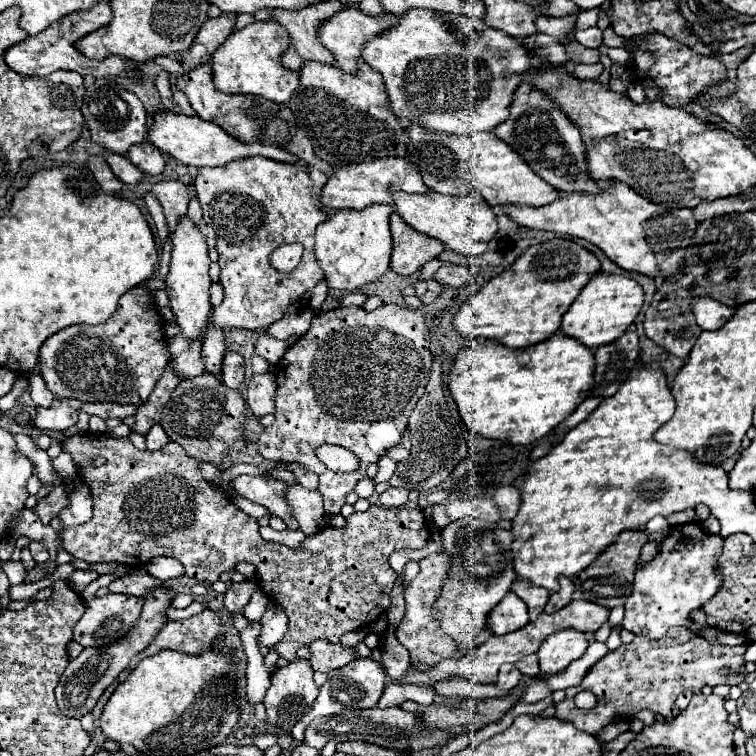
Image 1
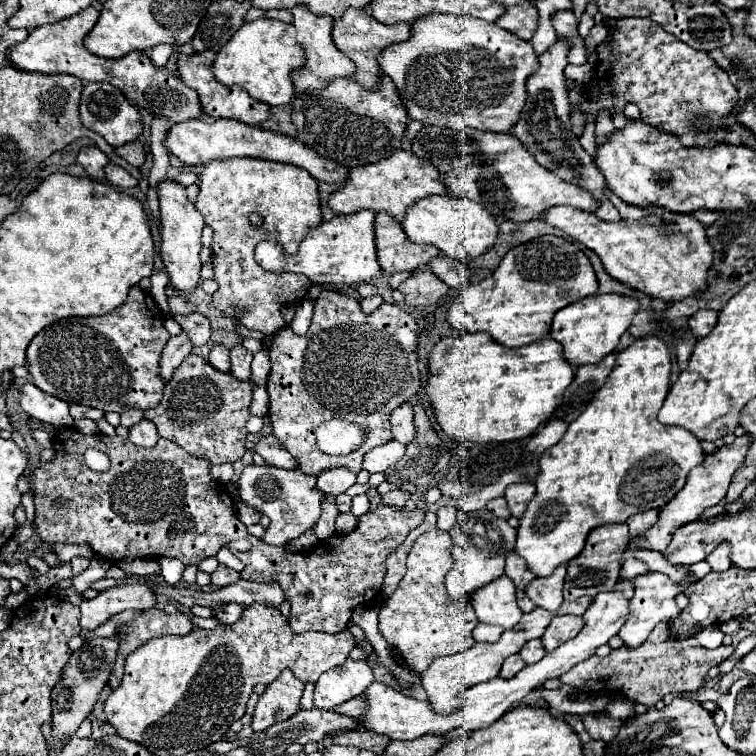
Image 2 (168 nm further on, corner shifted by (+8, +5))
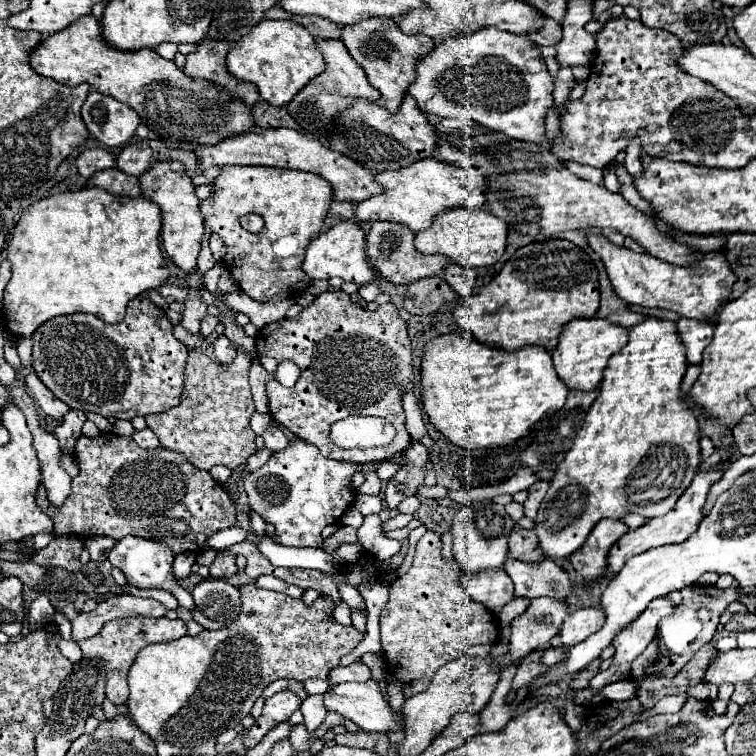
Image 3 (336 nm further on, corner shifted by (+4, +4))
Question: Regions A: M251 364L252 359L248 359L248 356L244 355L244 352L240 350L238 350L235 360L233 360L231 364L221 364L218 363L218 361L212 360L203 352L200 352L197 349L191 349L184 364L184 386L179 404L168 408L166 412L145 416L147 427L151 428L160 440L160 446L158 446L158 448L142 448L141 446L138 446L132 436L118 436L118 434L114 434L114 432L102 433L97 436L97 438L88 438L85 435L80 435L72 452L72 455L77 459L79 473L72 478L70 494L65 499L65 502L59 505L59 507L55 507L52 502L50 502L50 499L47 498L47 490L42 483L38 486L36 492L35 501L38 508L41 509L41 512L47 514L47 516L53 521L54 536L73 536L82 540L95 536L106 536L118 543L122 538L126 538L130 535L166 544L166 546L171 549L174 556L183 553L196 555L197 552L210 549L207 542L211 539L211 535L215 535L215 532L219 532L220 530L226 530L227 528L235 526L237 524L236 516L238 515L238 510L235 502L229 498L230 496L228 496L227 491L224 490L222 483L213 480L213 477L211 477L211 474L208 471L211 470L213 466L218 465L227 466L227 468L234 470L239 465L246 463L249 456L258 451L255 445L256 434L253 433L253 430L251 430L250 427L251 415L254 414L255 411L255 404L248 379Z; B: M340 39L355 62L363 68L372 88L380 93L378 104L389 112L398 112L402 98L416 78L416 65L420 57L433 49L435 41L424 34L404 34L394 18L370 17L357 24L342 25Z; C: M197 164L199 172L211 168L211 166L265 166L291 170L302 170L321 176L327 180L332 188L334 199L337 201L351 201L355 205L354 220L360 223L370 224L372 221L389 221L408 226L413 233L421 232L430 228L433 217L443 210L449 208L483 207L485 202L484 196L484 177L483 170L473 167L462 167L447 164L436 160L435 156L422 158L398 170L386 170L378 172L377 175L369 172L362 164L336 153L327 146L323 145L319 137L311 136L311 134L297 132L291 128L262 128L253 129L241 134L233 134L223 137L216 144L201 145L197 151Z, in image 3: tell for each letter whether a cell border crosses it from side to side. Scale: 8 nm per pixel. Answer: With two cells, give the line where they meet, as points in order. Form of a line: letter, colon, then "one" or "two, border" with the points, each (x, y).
A: two, border (160, 445), (182, 453), (193, 465), (208, 470)
B: one
C: two, border (374, 175), (374, 181), (381, 190), (371, 197), (353, 203)

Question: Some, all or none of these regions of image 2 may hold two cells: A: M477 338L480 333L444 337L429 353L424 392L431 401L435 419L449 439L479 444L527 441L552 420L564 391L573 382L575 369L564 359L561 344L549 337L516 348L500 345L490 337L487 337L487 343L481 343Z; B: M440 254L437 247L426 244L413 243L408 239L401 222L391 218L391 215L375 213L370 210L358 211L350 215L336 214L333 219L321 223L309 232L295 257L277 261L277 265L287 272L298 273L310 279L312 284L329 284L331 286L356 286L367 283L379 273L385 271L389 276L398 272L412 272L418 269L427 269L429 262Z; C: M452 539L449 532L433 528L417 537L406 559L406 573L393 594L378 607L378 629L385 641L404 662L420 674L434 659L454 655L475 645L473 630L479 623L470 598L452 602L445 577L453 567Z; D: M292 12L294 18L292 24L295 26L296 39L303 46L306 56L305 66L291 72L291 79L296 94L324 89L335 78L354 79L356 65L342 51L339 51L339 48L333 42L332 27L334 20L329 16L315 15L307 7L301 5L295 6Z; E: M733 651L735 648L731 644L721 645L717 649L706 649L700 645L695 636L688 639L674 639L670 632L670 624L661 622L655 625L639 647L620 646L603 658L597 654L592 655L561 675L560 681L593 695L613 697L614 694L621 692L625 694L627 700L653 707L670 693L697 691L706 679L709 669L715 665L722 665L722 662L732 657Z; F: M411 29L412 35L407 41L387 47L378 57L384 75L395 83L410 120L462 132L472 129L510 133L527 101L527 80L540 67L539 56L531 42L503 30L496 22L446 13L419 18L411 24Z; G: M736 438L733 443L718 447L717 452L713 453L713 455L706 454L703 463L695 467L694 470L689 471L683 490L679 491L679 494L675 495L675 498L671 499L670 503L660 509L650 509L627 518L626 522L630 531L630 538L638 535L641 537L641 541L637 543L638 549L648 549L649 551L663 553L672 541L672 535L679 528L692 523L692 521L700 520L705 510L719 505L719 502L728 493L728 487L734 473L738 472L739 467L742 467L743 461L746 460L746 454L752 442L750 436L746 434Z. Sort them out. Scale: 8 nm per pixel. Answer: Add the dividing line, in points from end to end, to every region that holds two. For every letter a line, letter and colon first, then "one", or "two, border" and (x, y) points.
A: one
B: two, border (376, 213), (373, 219), (374, 247), (376, 261), (382, 270)
C: one
D: one
E: one
F: one
G: two, border (660, 509), (656, 521), (639, 534)

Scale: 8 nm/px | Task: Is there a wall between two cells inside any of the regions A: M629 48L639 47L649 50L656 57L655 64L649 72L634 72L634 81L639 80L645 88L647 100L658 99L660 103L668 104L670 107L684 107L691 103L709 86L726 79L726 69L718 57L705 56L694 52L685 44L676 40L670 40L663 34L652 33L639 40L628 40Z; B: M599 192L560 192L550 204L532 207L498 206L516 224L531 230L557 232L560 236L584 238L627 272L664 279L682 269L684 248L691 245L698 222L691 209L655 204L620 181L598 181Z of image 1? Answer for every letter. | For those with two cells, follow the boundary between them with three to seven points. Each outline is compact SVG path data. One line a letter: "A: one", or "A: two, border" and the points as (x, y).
A: one
B: one

